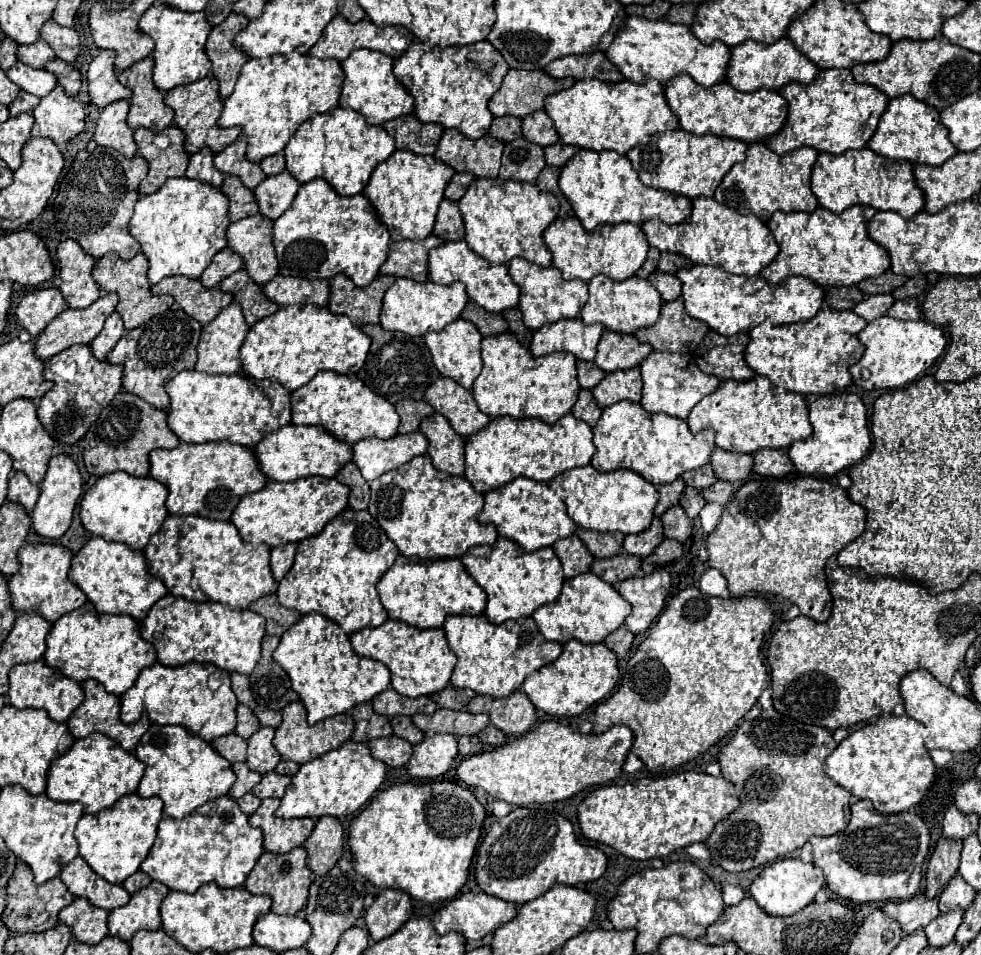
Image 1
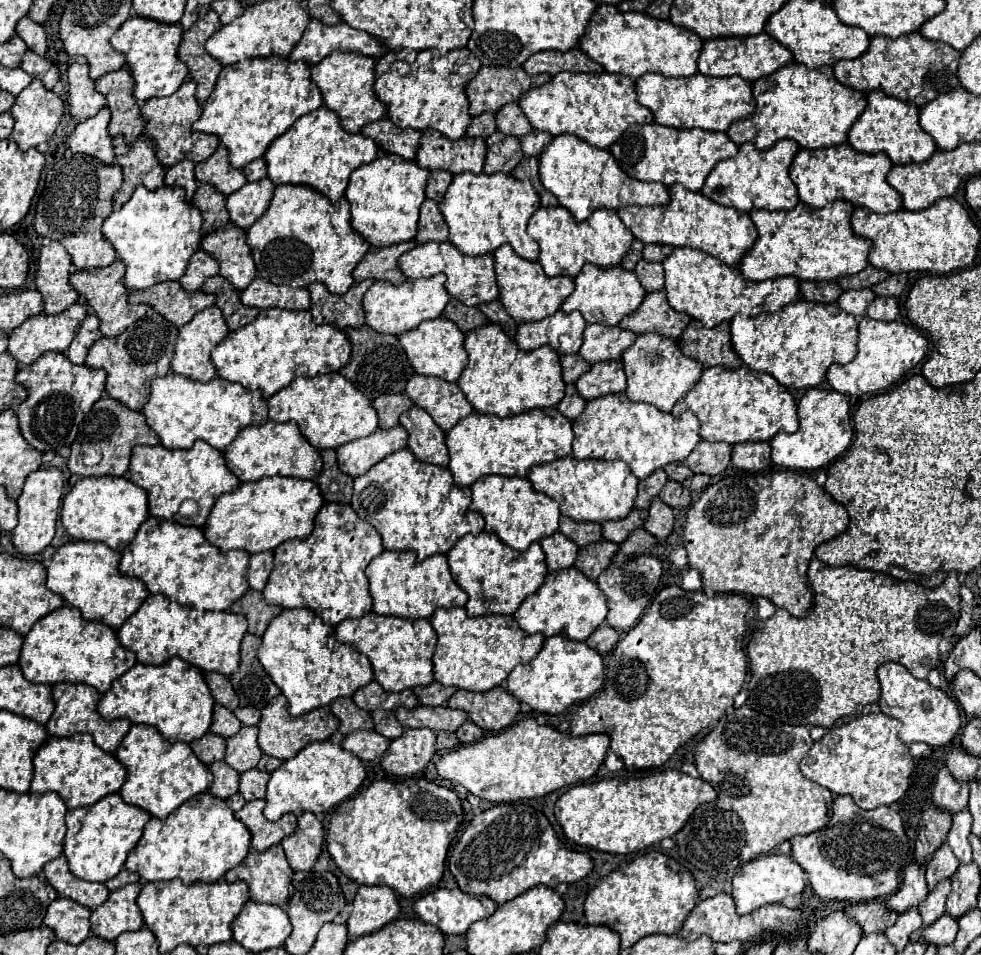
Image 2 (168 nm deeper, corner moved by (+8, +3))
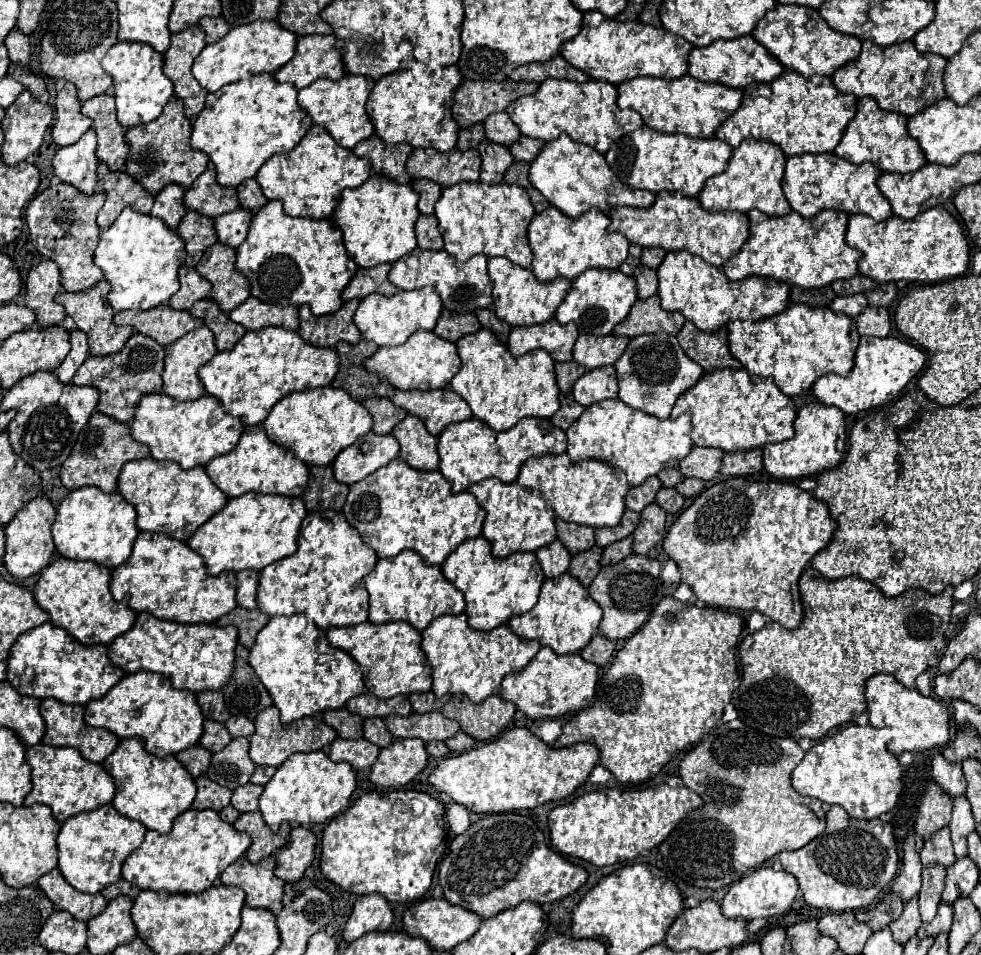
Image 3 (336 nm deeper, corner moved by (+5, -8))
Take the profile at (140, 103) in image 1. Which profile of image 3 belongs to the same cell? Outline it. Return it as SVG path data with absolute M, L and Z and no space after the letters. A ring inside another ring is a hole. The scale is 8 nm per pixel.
M103 93L83 103L81 107L83 115L93 119L93 129L99 135L97 155L103 163L109 165L109 169L123 169L127 163L129 143L125 139L127 129L117 121L115 111L115 95Z

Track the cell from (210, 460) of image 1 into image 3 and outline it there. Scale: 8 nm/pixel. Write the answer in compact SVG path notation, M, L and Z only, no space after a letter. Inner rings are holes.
M151 457L123 465L119 493L137 509L137 527L141 531L169 533L179 541L189 541L191 535L229 501L229 497L209 479L203 465L185 471L175 461L155 461Z

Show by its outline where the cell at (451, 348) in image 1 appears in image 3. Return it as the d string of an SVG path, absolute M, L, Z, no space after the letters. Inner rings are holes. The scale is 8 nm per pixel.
M417 331L399 347L379 347L379 351L367 359L365 367L377 371L391 381L397 389L443 389L461 369L457 345L437 337L433 331Z

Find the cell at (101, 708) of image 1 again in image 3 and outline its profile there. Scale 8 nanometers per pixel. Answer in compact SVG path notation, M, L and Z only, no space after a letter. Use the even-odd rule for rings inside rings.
M43 699L41 701L41 715L47 725L45 737L41 739L43 743L53 745L53 747L75 747L81 751L81 755L85 759L89 759L93 763L103 763L103 759L107 759L107 755L111 755L111 751L115 751L115 747L119 745L119 737L115 737L111 731L95 729L85 723L83 705L67 705L57 699Z

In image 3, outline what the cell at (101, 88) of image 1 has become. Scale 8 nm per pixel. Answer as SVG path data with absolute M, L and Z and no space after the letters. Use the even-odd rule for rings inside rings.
M65 83L65 87L57 93L57 101L55 101L55 123L53 123L53 133L51 133L53 141L61 147L73 145L91 127L93 127L93 119L81 113L77 87L73 83Z

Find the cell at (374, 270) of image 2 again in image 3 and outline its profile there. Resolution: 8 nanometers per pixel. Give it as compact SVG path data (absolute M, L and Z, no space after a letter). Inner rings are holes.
M391 263L387 265L377 265L373 269L359 269L355 273L355 277L351 279L351 283L345 287L343 291L343 301L349 299L363 299L371 293L381 293L385 297L395 295L397 287L389 281L389 271L391 271Z

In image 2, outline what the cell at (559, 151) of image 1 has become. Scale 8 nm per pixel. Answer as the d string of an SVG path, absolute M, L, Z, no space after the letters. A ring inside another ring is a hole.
M532 130L530 134L526 136L520 136L520 146L522 146L522 152L526 156L538 156L542 152L544 146L548 146L552 142L552 134L548 132L540 132L540 130Z

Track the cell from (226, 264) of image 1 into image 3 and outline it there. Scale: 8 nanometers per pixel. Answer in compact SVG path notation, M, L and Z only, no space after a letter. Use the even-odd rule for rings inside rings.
M181 267L179 283L181 283L179 293L175 293L169 301L169 305L177 309L191 309L195 301L205 299L211 293L211 283L207 283L207 279L201 277L195 271L195 267Z

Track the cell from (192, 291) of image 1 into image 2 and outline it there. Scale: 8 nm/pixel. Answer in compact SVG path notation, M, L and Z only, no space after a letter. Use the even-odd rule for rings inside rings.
M164 282L152 288L130 292L130 304L148 304L154 312L164 316L168 322L176 324L178 328L192 320L192 316L204 308L214 304L216 296L204 292L186 292L180 288L178 282Z

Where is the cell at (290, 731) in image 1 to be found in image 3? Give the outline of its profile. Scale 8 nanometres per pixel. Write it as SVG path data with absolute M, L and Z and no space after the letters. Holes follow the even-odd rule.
M273 705L273 707L267 707L267 711L261 711L257 717L255 717L255 733L251 735L251 749L249 749L249 757L257 763L257 765L273 765L273 767L279 767L287 757L291 757L293 753L299 753L299 751L317 751L317 749L323 749L331 743L331 739L335 739L337 733L333 727L329 727L321 715L313 715L313 717L303 717L299 721L293 721L291 725L285 725L281 723L279 719L279 709Z

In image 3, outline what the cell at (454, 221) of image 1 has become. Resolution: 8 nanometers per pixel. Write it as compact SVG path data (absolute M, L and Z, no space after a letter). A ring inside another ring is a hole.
M419 215L415 231L417 231L417 245L421 249L443 249L443 237L435 215Z

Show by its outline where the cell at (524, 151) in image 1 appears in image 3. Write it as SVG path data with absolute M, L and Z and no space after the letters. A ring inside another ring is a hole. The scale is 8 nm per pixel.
M485 139L479 145L479 153L483 157L483 165L481 165L481 181L483 183L501 183L505 171L513 165L513 155L509 151L509 147L499 145L499 143L491 143L489 139Z

